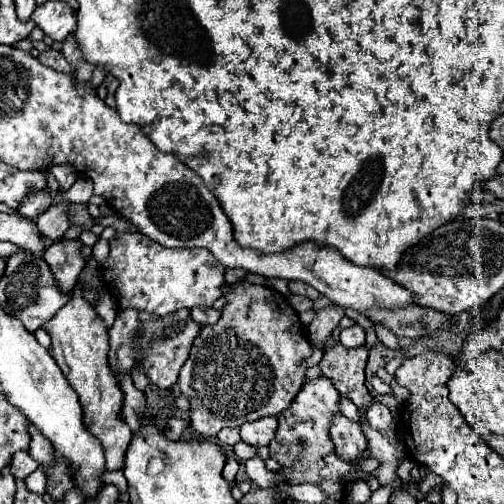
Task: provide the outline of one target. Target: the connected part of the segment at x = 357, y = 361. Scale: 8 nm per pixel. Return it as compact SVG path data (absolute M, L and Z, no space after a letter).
M341 343L325 349L321 359L323 377L329 377L343 397L349 397L357 407L369 407L373 397L365 387L365 363L369 349L355 347L347 349Z

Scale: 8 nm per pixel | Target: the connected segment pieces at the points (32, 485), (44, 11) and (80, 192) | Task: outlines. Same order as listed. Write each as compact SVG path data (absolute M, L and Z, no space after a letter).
M42 467L31 473L26 479L27 488L35 493L43 495L46 492L46 477Z
M45 1L39 5L31 19L49 35L53 41L63 41L67 35L75 33L77 21L73 9L65 1Z
M83 175L77 177L77 181L73 183L73 187L69 191L59 191L51 205L57 205L61 201L69 201L69 203L87 203L89 197L93 195L93 183L91 179L83 179Z

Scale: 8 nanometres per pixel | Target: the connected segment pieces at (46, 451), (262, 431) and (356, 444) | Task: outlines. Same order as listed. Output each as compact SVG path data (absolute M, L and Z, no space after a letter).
M29 425L29 435L31 435L29 453L35 455L35 459L39 459L43 467L47 467L47 463L51 461L51 455L55 453L51 441L47 441L47 437L43 437L35 425Z
M263 417L263 419L257 419L255 423L245 423L241 427L241 439L253 447L265 447L275 437L275 431L277 431L277 419Z
M335 413L329 427L329 437L335 445L335 453L343 461L359 459L359 455L367 449L365 435L357 421L349 421L345 415Z

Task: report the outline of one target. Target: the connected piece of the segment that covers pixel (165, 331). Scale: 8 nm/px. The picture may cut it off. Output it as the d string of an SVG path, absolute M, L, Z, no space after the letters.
M123 309L115 319L113 329L109 331L109 365L113 373L129 373L133 365L141 365L151 383L159 389L171 389L179 379L179 369L187 361L193 339L199 335L201 327L191 319L189 309L179 309L167 317L157 317L145 311Z

